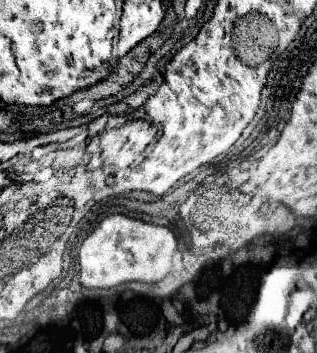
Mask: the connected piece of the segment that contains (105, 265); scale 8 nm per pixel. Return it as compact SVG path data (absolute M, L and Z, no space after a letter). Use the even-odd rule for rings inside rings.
M113 214L83 240L79 250L79 282L87 290L107 290L133 280L159 282L169 274L175 250L177 240L167 226L149 224L125 214Z

